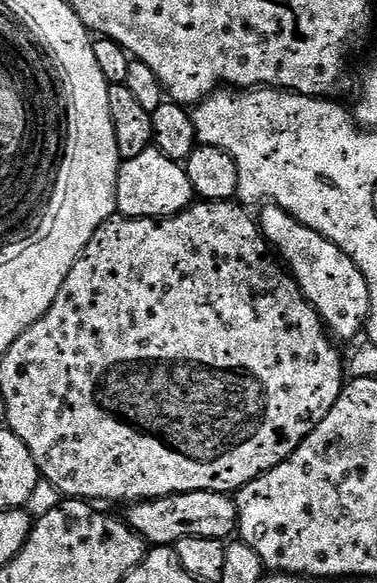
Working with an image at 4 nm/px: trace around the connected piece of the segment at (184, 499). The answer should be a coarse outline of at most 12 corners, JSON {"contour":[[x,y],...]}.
{"contour":[[220,492],[136,502],[124,521],[151,547],[229,539],[238,503]]}

